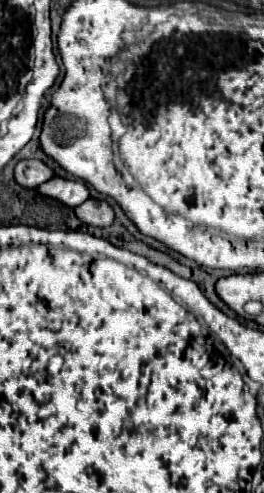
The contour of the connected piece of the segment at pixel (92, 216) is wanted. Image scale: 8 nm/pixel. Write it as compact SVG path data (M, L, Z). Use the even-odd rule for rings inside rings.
M88 198L86 202L82 202L80 206L74 208L74 214L80 222L90 224L90 226L104 228L104 226L112 226L112 222L114 222L114 210L104 200Z

